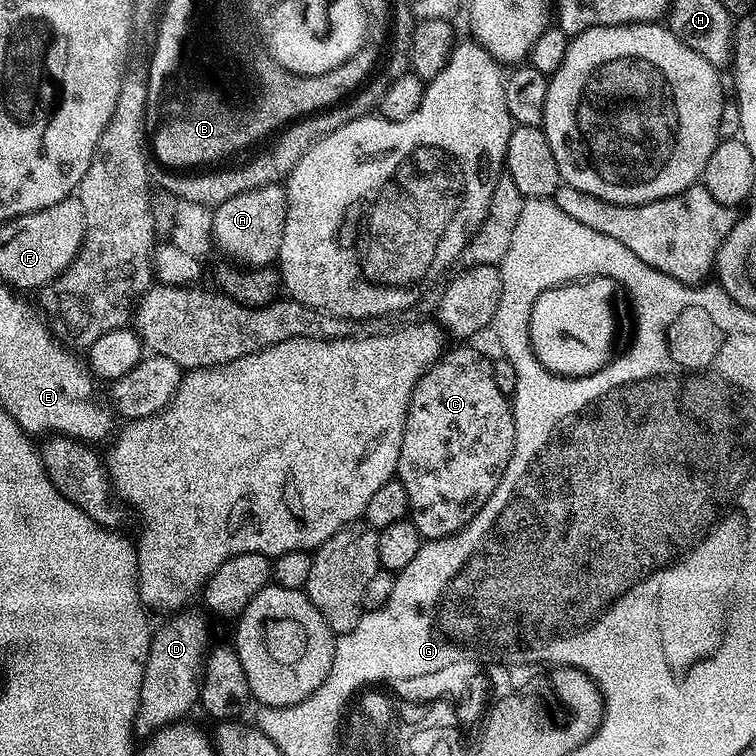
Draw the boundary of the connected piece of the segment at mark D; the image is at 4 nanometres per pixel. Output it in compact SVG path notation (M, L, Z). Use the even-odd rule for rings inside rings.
M181 611L173 615L152 634L152 645L146 658L146 670L140 691L140 709L136 712L134 732L137 737L153 736L161 728L185 719L200 698L198 681L202 676L202 665L206 659L208 624L196 612Z

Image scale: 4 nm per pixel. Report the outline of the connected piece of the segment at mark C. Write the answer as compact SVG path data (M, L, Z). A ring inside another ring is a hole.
M449 347L435 364L428 367L426 374L422 374L422 378L414 386L414 394L410 398L410 406L408 407L406 430L402 434L402 454L398 458L398 466L396 467L396 476L402 482L402 486L406 486L406 494L410 498L412 525L419 530L425 541L441 540L444 536L453 536L455 532L462 530L472 521L474 514L478 514L478 510L486 502L486 498L490 498L490 494L494 494L494 490L514 454L515 445L516 431L514 430L512 405L509 397L504 396L502 390L498 390L498 385L494 383L492 360L489 357L484 357L476 348Z

